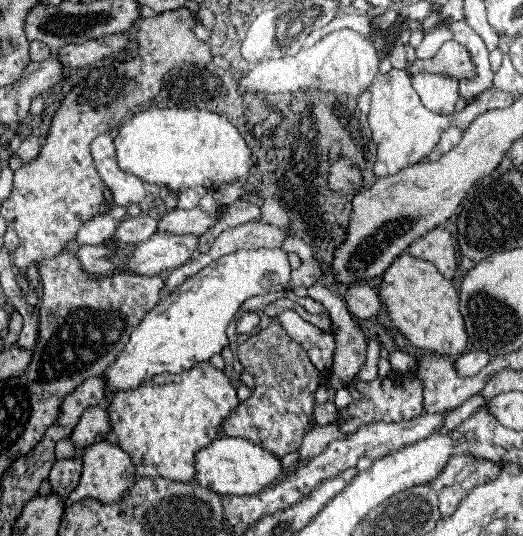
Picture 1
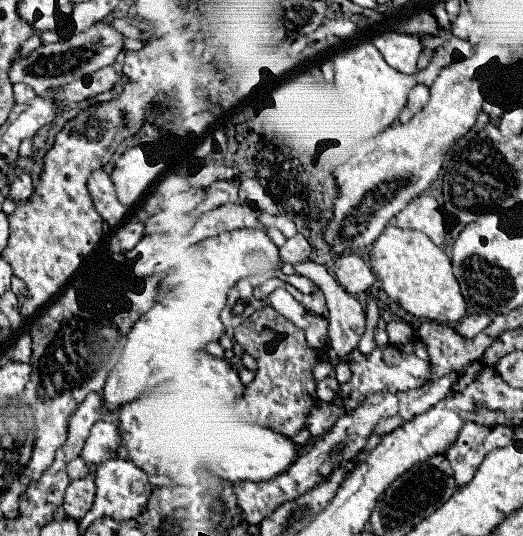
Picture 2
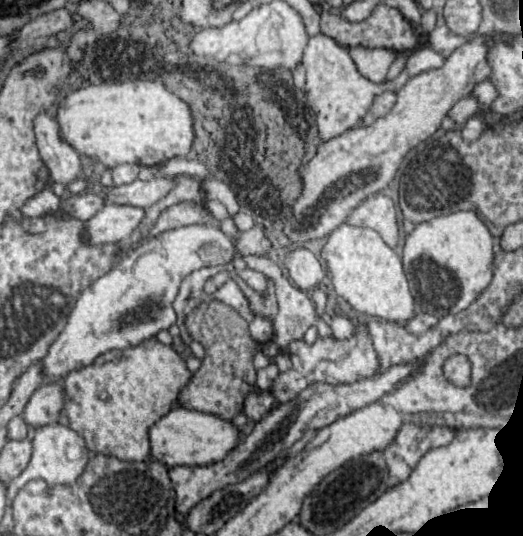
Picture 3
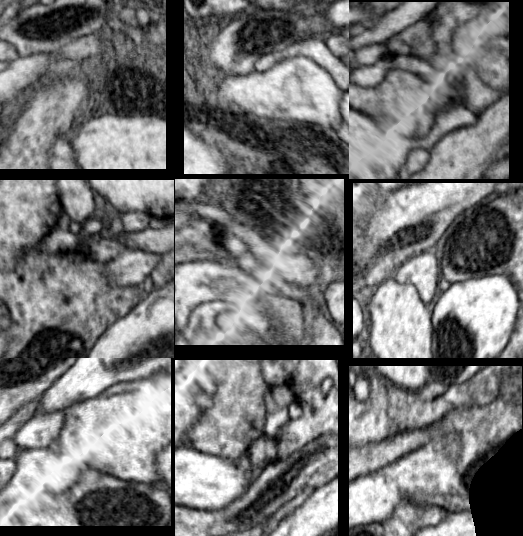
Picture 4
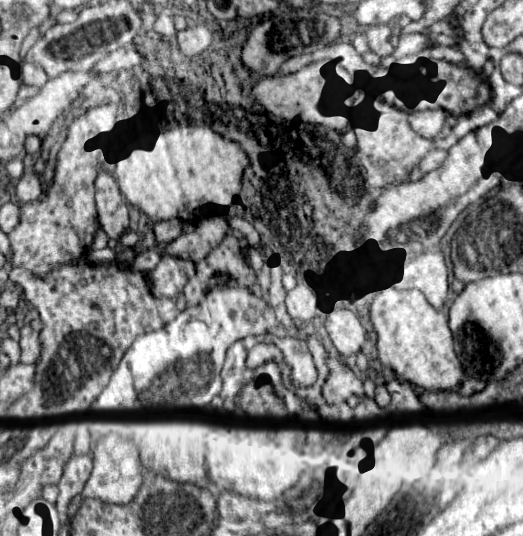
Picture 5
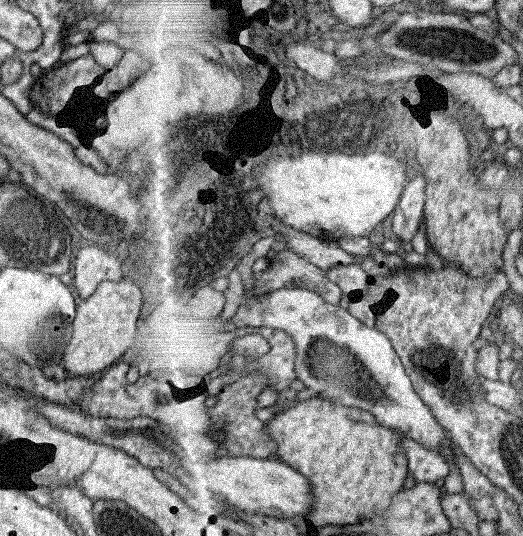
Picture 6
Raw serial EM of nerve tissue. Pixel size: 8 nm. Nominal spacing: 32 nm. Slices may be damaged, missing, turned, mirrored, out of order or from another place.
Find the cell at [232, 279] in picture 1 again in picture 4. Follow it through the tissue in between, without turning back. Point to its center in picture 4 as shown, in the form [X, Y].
[149, 345]

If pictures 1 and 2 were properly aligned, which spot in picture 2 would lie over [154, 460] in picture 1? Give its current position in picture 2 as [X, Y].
[166, 469]

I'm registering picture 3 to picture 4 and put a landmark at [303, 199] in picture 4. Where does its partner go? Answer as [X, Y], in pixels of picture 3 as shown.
[264, 154]

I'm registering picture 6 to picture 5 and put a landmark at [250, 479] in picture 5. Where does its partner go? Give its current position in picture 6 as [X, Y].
[264, 500]

